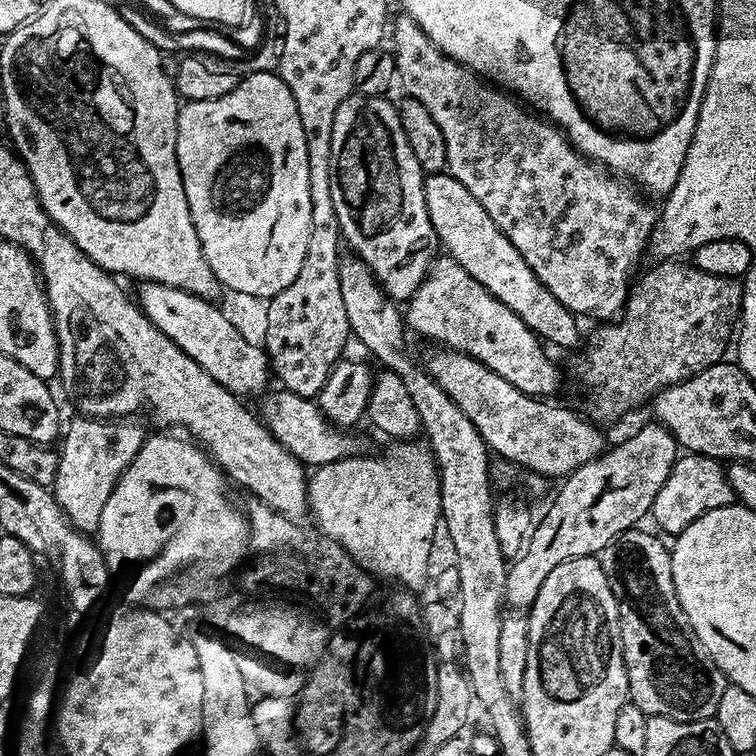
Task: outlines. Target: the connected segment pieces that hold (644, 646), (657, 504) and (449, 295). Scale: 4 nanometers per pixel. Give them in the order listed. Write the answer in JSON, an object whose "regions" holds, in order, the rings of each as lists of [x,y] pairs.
{"regions":[[[[629,530],[618,534],[611,542],[604,547],[603,552],[599,553],[598,559],[602,570],[606,574],[606,578],[610,582],[610,586],[614,590],[616,600],[620,603],[620,629],[622,630],[622,650],[624,651],[624,662],[626,674],[629,678],[628,700],[634,706],[638,706],[638,710],[645,712],[647,716],[669,716],[675,720],[703,720],[706,712],[700,709],[700,703],[705,700],[708,703],[708,712],[716,713],[718,710],[718,702],[722,702],[722,690],[726,687],[724,672],[714,661],[705,659],[706,653],[700,640],[696,636],[696,631],[690,626],[690,622],[686,618],[686,614],[680,609],[678,602],[678,594],[674,590],[674,574],[672,573],[672,554],[669,545],[663,544],[659,540],[659,535],[651,536],[648,532],[640,532],[641,530]]],[[[684,454],[677,459],[666,482],[662,482],[662,490],[658,490],[654,498],[650,516],[651,519],[656,519],[661,533],[679,534],[686,526],[690,526],[690,522],[694,522],[702,514],[710,510],[718,510],[735,500],[736,495],[728,481],[725,465],[721,461],[709,456]]],[[[451,258],[433,259],[431,269],[427,278],[418,286],[418,290],[413,294],[412,299],[406,304],[406,324],[420,336],[433,336],[437,345],[445,348],[455,348],[458,352],[465,352],[468,356],[474,357],[478,362],[485,364],[490,370],[494,370],[510,386],[518,386],[527,396],[537,398],[551,397],[551,392],[560,384],[560,372],[556,369],[556,364],[544,353],[545,345],[539,336],[514,314],[494,294],[485,290],[477,280],[470,278],[462,266]]]]}

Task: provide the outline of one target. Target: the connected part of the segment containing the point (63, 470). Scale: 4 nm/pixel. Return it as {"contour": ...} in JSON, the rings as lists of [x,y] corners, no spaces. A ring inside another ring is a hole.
{"contour":[[[76,414],[69,424],[67,421],[62,432],[64,445],[58,448],[56,479],[52,481],[50,491],[79,532],[92,534],[99,529],[106,498],[110,498],[118,478],[130,462],[134,462],[138,450],[144,445],[146,431],[140,419],[136,414],[115,418]]]}

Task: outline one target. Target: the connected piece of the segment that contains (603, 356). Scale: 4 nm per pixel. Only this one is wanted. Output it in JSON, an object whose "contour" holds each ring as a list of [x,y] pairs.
{"contour":[[[677,258],[653,263],[652,269],[629,287],[624,311],[611,322],[596,326],[600,328],[594,329],[588,345],[587,340],[583,345],[584,360],[577,362],[576,376],[588,387],[587,411],[593,421],[616,420],[631,408],[647,400],[649,403],[661,388],[688,380],[725,359],[724,351],[730,348],[728,335],[731,332],[733,335],[737,327],[740,301],[744,299],[741,281],[731,276],[706,274],[706,270],[696,267],[695,263],[683,264],[682,260]]]}

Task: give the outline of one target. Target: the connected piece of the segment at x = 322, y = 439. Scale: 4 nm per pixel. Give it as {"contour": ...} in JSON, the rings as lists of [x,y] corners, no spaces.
{"contour":[[[287,390],[279,391],[269,391],[259,401],[261,404],[260,408],[258,407],[258,412],[264,424],[274,434],[274,438],[278,442],[282,442],[282,446],[286,450],[290,450],[298,457],[301,464],[305,466],[333,464],[339,460],[346,460],[349,456],[357,455],[361,451],[359,438],[351,436],[348,433],[351,431],[333,424],[324,415],[324,411],[321,410],[315,399],[299,396]]]}

